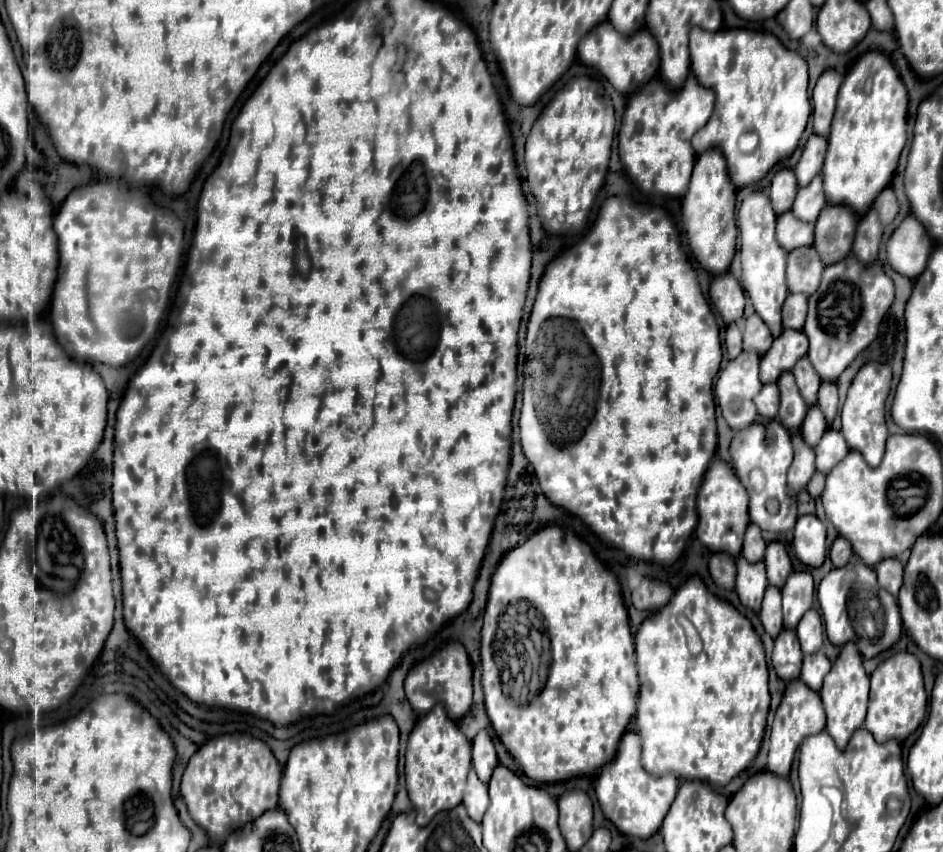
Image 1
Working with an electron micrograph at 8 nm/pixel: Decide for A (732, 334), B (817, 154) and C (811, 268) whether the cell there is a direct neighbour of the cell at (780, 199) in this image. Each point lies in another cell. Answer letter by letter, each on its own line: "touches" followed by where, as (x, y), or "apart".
A: apart
B: touches (796, 177)
C: apart

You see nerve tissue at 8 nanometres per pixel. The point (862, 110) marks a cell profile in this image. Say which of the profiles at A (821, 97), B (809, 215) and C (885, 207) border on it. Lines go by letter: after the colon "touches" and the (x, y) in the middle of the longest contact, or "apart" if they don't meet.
A: touches (835, 105)
B: touches (823, 189)
C: touches (879, 193)

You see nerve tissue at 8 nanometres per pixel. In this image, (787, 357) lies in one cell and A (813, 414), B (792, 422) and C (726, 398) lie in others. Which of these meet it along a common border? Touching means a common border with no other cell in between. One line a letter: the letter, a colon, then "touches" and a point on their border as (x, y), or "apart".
A: apart
B: touches (781, 373)
C: touches (758, 370)

